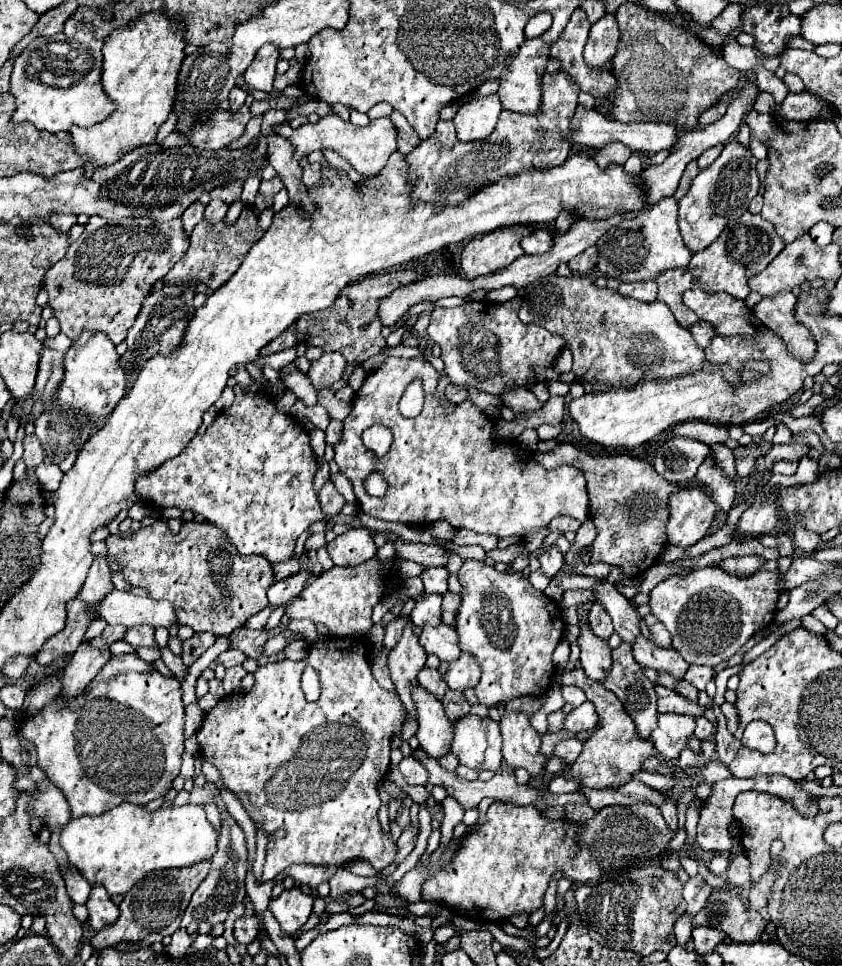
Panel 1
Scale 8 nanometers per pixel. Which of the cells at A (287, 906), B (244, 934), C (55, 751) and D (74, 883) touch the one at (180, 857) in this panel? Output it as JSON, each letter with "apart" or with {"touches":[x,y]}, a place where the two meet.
{"A":"apart","B":"apart","C":{"touches":[109,809]},"D":{"touches":[80,872]}}

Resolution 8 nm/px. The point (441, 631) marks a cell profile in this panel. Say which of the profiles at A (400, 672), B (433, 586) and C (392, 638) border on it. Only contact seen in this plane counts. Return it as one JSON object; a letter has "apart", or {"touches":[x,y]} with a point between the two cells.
{"A":{"touches":[421,645]},"B":"apart","C":"apart"}

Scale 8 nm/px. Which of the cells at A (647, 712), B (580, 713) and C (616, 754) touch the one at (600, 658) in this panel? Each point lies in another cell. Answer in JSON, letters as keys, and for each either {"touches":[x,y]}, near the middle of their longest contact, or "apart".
{"A":{"touches":[609,667]},"B":"apart","C":{"touches":[590,676]}}

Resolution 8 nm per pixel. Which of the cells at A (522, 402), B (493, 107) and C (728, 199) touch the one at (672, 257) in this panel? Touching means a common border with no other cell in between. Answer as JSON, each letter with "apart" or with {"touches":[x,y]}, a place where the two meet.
{"A":"apart","B":"apart","C":{"touches":[679,230]}}

